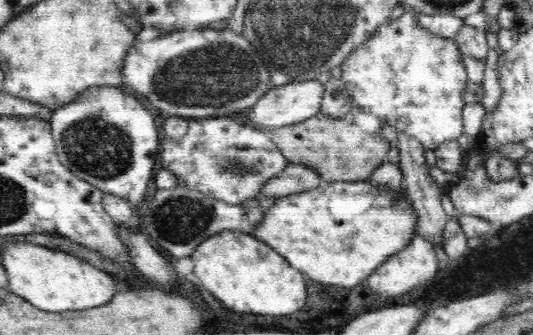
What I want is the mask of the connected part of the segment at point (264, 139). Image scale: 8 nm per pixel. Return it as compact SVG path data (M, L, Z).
M232 116L189 120L188 130L181 138L165 136L161 158L161 164L177 176L181 188L227 205L259 198L263 186L290 164L268 133L238 124Z

